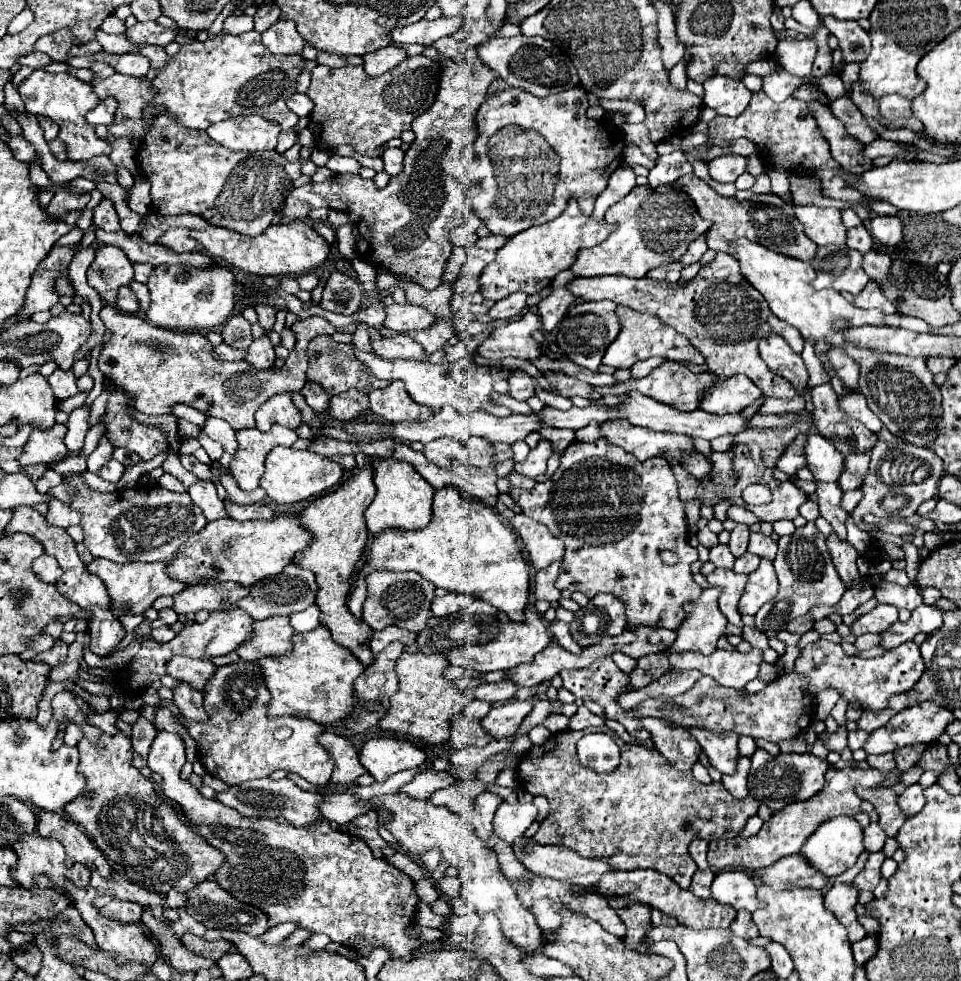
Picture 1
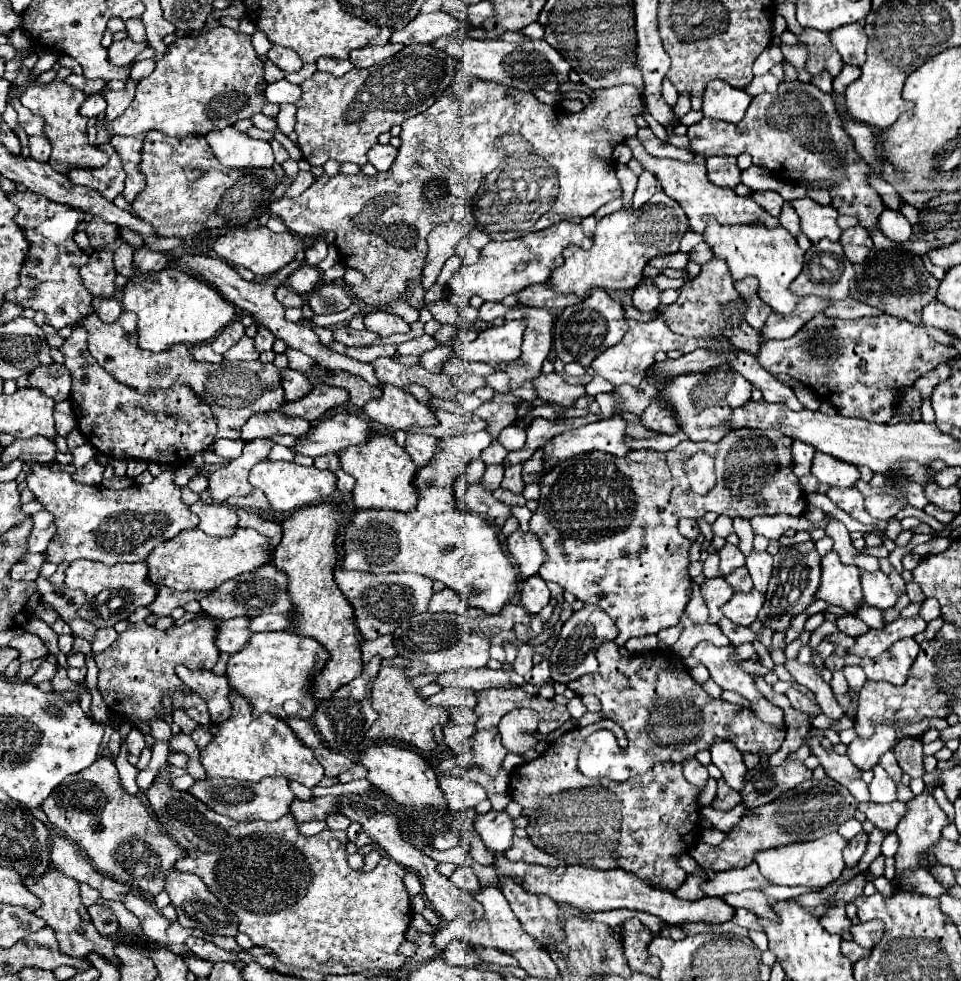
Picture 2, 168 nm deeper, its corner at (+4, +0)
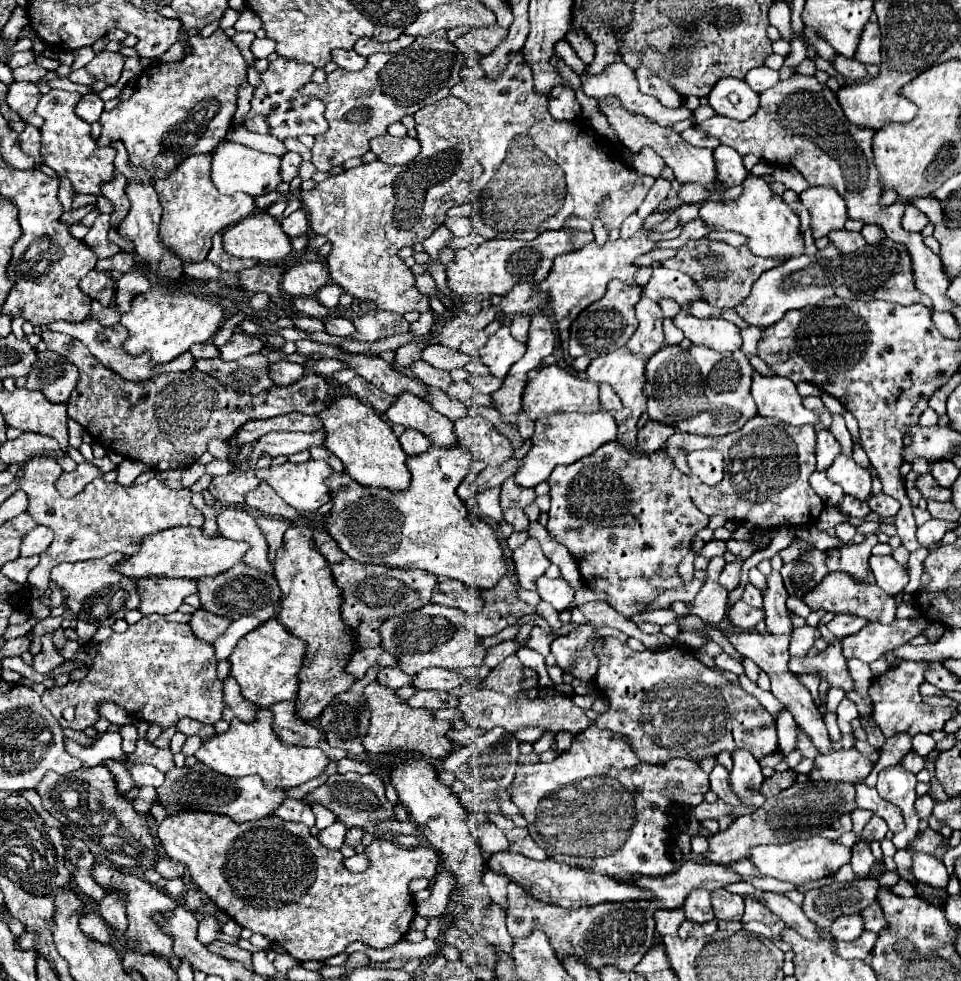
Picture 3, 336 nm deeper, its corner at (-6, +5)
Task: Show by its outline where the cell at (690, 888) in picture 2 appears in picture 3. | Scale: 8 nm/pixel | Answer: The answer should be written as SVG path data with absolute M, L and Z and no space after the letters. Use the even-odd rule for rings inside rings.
M696 890L686 902L684 902L684 912L688 920L694 920L698 924L714 920L712 906L710 906L710 894L704 890Z

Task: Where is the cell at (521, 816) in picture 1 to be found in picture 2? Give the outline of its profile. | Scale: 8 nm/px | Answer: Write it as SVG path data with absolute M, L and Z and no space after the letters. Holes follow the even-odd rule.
M488 811L484 815L476 815L474 819L474 829L484 841L486 849L492 853L504 853L512 845L514 837L514 823L512 819L500 811Z

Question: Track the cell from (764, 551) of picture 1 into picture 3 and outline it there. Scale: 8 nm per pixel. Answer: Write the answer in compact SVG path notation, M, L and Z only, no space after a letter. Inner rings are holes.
M772 570L766 578L766 592L764 592L764 612L766 612L766 626L770 634L792 634L792 624L786 610L786 588L782 582L780 572Z

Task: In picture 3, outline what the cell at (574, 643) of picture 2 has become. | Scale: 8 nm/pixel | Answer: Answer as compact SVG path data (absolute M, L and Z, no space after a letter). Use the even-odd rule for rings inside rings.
M592 622L578 624L572 632L554 638L550 650L556 664L582 682L592 682L598 668L594 646L598 642L598 626Z

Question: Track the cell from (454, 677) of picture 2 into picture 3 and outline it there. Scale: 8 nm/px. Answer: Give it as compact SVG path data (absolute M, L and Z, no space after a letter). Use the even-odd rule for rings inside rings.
M428 668L422 670L420 674L416 674L412 686L420 688L420 690L454 690L460 688L468 678L452 672L452 670L444 670L444 668Z

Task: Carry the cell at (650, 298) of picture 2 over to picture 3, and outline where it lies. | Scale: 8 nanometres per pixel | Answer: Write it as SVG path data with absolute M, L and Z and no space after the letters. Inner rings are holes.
M642 296L640 302L636 304L636 318L638 318L638 328L628 340L628 348L634 354L650 358L656 350L662 348L664 342L664 332L662 332L662 308L658 302L650 300L648 296Z

